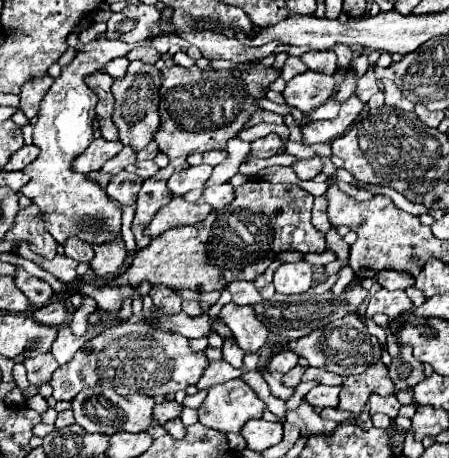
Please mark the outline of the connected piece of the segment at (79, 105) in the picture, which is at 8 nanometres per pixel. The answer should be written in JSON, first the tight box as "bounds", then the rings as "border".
{"bounds":[20,33,132,245],"border":[[[104,33],[98,35],[98,39],[94,39],[92,43],[80,47],[70,65],[62,67],[60,77],[54,79],[50,91],[40,103],[38,121],[32,133],[32,141],[40,149],[40,155],[36,157],[36,161],[24,167],[24,173],[30,175],[30,181],[20,189],[20,195],[30,197],[38,205],[48,233],[58,243],[64,243],[70,235],[76,235],[82,241],[94,245],[108,243],[120,235],[120,203],[110,199],[98,183],[86,179],[82,173],[74,173],[70,165],[72,159],[83,153],[94,140],[92,121],[98,97],[84,79],[92,73],[104,71],[108,61],[126,57],[130,51],[132,47],[128,47],[128,43],[112,41]]]}

